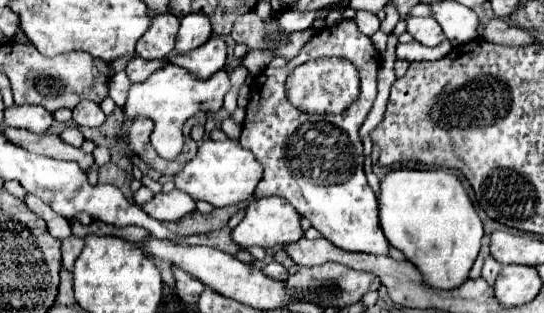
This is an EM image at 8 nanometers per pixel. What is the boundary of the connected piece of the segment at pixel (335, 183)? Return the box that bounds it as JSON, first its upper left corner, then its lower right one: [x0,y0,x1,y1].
[241,20,389,254]

